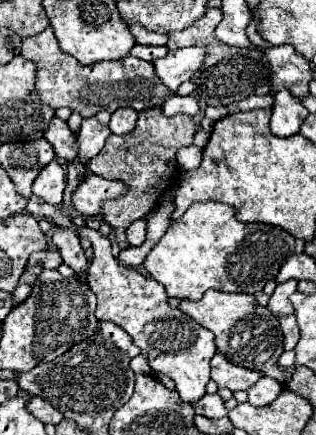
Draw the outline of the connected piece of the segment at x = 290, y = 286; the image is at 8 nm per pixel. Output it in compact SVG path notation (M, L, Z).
M286 280L286 282L282 282L282 284L276 286L276 290L274 290L274 294L270 296L270 302L268 302L268 308L270 308L276 316L292 314L292 312L294 312L288 296L290 296L292 292L296 292L296 284L298 284L296 280Z

